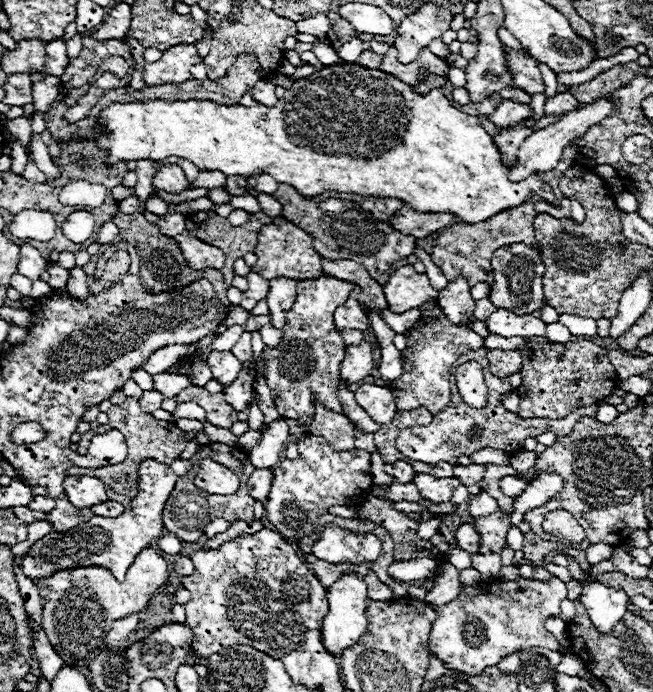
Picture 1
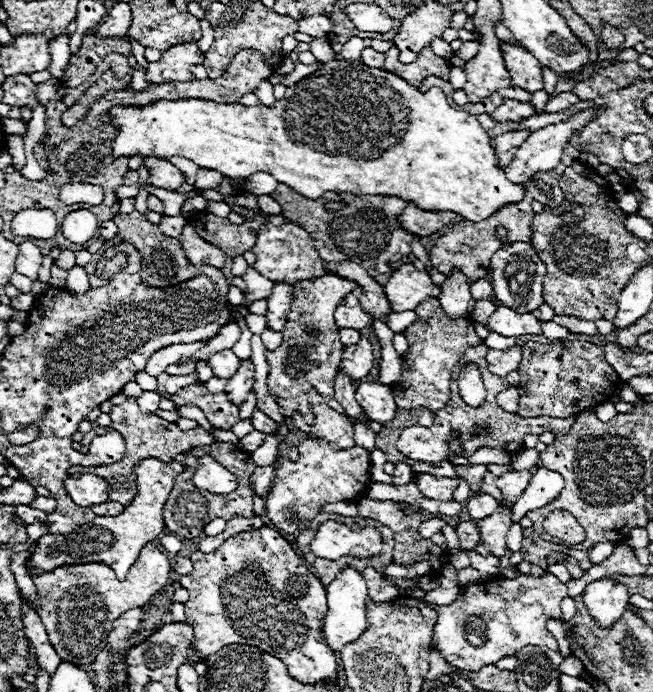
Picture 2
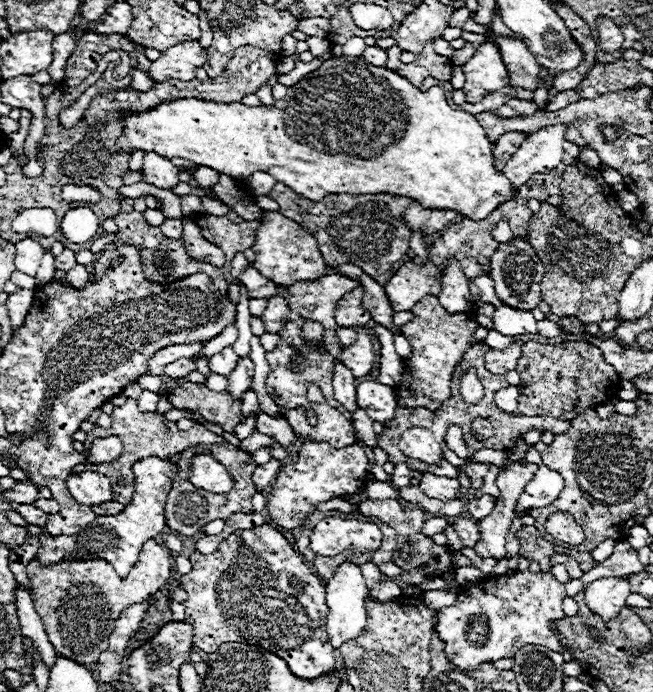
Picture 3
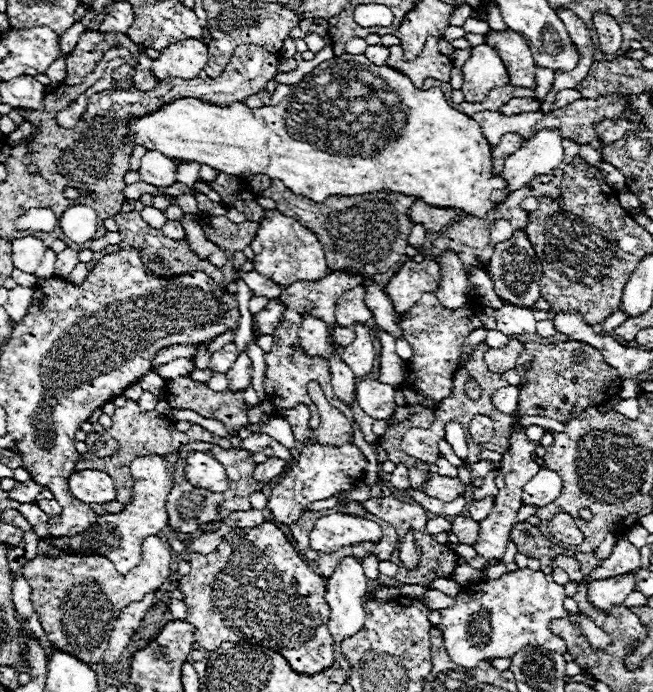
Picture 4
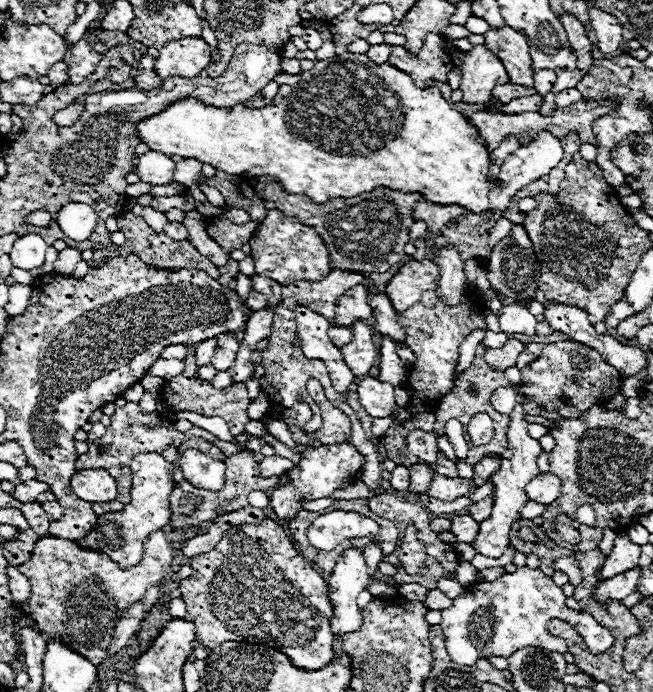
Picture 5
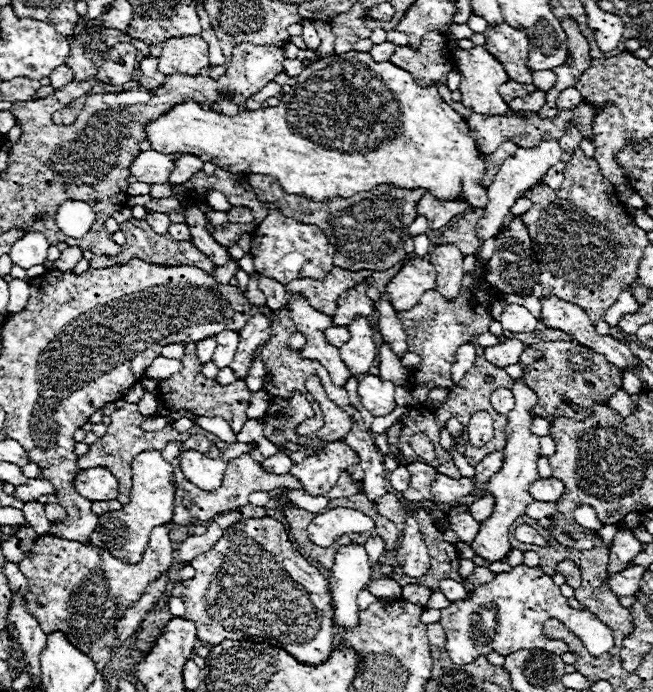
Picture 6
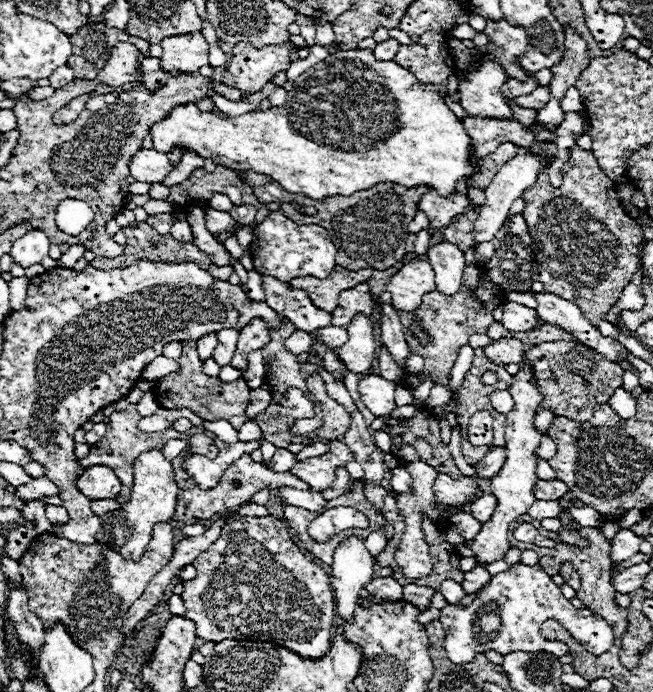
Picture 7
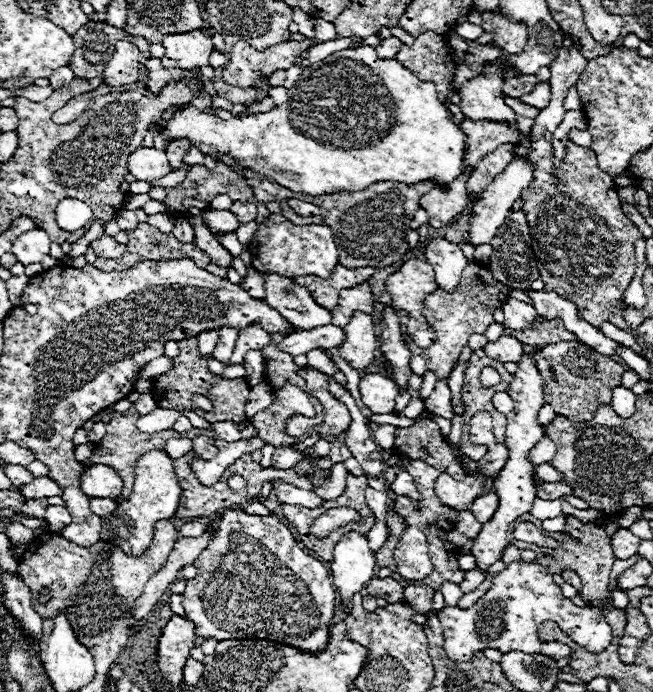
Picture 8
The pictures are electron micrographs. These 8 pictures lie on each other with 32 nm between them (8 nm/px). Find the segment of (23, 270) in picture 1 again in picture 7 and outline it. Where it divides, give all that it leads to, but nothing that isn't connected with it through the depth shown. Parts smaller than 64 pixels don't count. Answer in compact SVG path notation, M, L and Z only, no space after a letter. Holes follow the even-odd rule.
M30 230L14 242L10 256L14 258L16 264L20 264L22 268L28 268L28 266L40 264L44 256L48 256L48 248L50 248L50 242L46 234L40 230Z

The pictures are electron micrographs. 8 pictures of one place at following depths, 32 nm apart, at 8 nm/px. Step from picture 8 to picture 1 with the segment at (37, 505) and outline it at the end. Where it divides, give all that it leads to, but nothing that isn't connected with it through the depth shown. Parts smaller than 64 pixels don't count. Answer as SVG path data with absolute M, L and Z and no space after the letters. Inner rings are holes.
M26 506L14 508L14 514L20 518L20 522L22 522L22 524L32 524L32 522L36 522L36 520L46 518L46 514L44 514L44 512L34 512L34 510L26 508Z

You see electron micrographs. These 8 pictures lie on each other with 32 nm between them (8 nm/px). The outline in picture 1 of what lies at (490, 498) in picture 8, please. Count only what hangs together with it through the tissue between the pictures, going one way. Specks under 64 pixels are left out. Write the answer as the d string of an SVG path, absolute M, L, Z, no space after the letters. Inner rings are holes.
M482 490L480 494L476 494L476 496L470 498L468 510L470 510L470 514L472 514L474 518L478 518L478 516L486 516L486 514L496 512L496 510L498 510L498 504L496 504L496 500L494 500L488 492Z

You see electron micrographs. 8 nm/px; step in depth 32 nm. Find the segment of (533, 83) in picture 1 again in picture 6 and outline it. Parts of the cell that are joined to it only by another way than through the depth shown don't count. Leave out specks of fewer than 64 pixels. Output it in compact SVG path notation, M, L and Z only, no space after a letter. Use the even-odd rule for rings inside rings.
M490 24L484 36L486 48L498 56L498 62L506 68L510 80L518 80L522 84L532 82L532 72L528 68L528 36L522 30L508 24Z

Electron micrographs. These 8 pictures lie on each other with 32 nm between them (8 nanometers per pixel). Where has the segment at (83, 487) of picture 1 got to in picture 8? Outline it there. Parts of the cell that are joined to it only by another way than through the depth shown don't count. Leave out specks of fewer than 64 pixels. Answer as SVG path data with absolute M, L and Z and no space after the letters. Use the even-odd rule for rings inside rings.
M94 464L84 468L80 476L80 490L88 496L106 496L106 498L116 498L122 492L122 480L114 472L114 468L104 466L104 464Z

